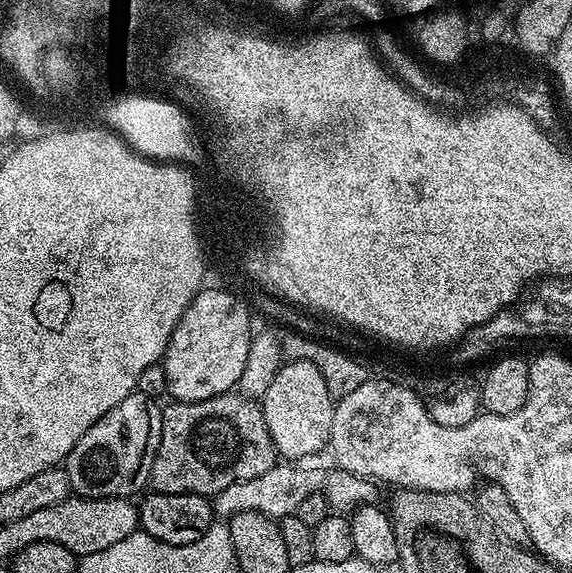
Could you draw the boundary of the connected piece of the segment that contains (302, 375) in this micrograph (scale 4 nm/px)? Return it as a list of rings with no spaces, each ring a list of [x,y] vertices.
[[[287,361],[280,365],[277,375],[273,375],[273,383],[269,383],[269,391],[265,391],[261,399],[265,427],[269,427],[269,439],[273,439],[276,454],[283,459],[298,459],[324,452],[331,440],[335,406],[329,387],[325,387],[325,378],[321,376],[321,371],[317,371],[317,367],[313,367],[313,363]]]

